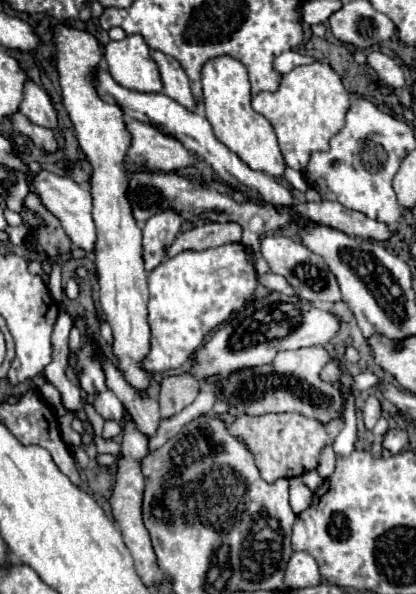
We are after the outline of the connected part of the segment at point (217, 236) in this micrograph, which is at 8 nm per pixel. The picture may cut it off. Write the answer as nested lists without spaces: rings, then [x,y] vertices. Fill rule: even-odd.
[[[208,222],[200,228],[192,228],[184,234],[180,234],[174,242],[174,246],[168,248],[168,256],[174,256],[184,250],[206,250],[214,246],[222,246],[228,242],[240,242],[242,228],[236,222]]]

